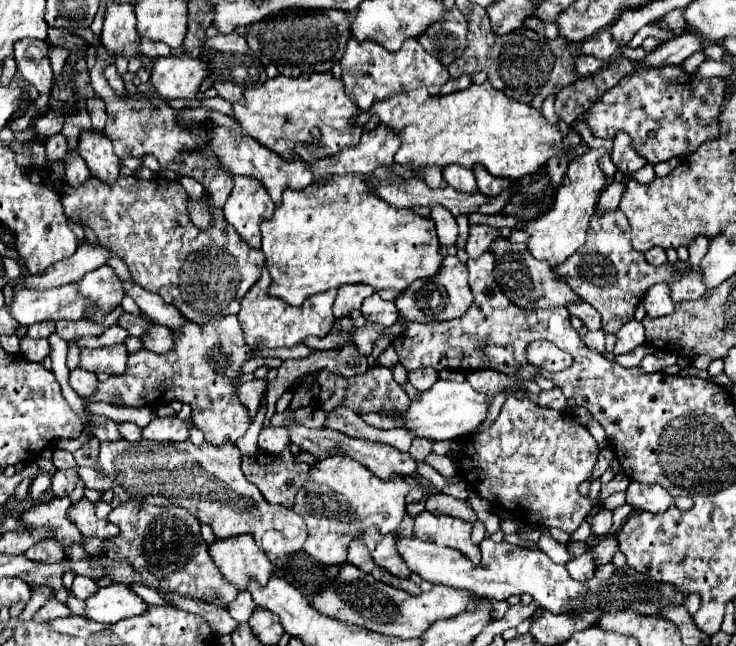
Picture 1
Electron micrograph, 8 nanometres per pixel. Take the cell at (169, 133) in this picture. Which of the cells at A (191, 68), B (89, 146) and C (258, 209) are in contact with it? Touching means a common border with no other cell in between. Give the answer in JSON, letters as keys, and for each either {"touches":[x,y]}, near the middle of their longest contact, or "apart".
{"A":{"touches":[160,97]},"B":{"touches":[112,144]},"C":{"touches":[230,191]}}

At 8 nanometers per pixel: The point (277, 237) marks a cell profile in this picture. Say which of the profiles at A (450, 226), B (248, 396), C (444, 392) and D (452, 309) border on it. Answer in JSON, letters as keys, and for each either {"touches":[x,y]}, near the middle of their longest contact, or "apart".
{"A":{"touches":[435,229]},"B":"apart","C":"apart","D":{"touches":[422,277]}}

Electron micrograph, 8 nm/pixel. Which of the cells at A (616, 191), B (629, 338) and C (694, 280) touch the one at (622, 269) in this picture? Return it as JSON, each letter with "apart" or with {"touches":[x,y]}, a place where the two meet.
{"A":{"touches":[608,209]},"B":{"touches":[623,324]},"C":{"touches":[682,276]}}

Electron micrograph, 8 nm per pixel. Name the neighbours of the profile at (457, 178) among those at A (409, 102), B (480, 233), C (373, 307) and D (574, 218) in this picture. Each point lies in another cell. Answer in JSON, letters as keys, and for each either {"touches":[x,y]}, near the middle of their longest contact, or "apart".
{"A":{"touches":[458,164]},"B":"apart","C":"apart","D":"apart"}

